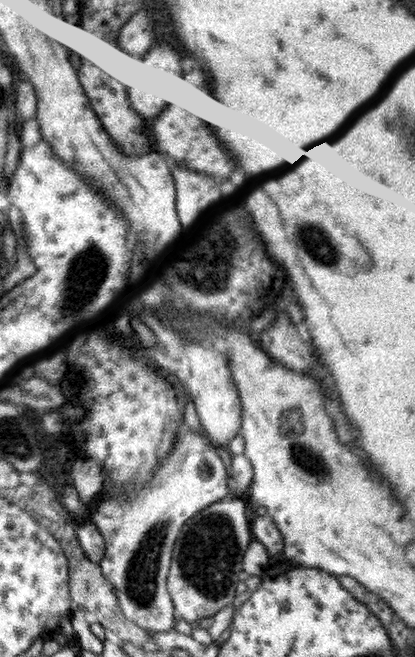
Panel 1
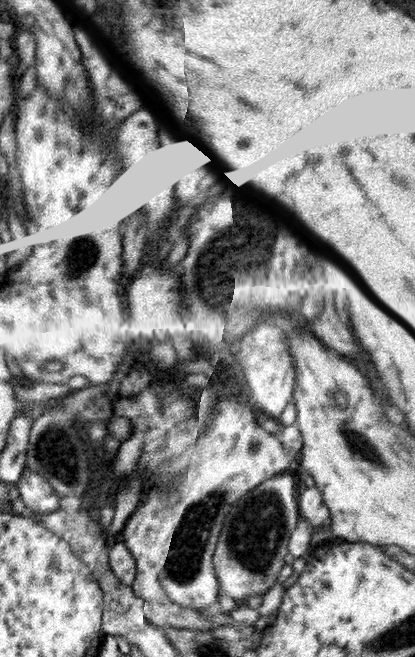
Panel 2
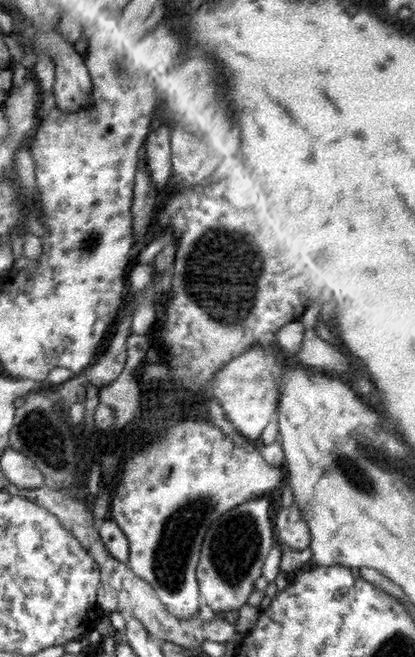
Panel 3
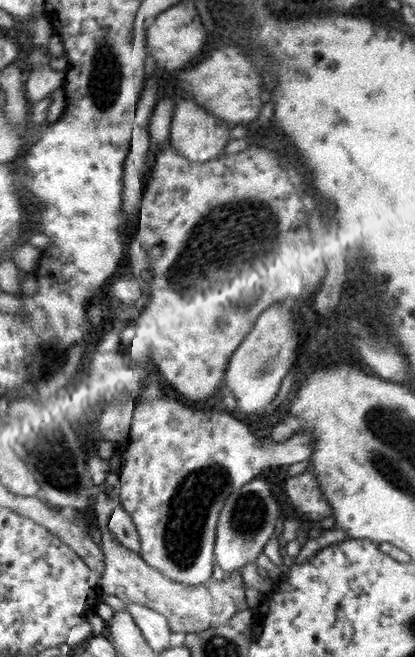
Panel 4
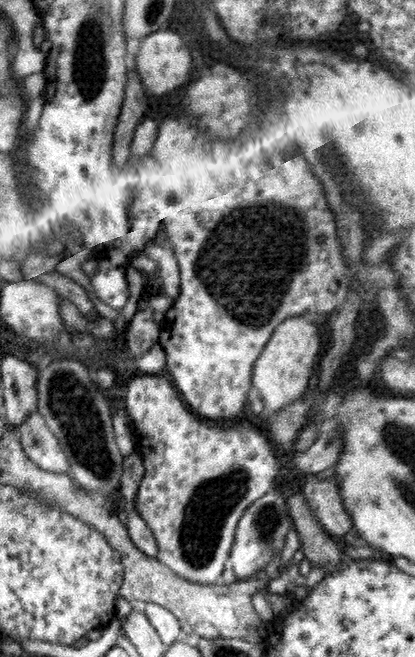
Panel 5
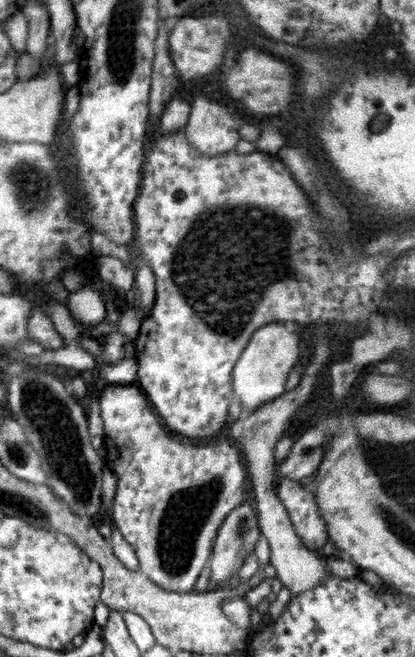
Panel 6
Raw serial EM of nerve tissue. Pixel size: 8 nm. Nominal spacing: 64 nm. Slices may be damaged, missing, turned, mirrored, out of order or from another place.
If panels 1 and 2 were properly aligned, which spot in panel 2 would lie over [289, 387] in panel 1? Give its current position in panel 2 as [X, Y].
[331, 365]

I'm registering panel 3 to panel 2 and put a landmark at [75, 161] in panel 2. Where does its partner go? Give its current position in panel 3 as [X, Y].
[89, 174]

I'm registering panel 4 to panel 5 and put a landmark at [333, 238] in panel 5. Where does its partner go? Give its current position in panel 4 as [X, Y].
[310, 228]

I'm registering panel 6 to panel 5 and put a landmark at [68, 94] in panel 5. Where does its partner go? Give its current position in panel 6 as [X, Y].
[98, 84]

